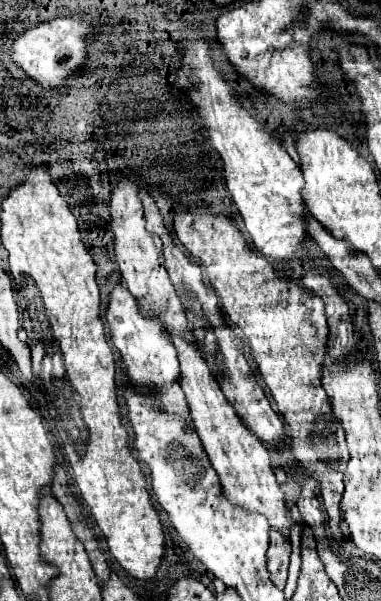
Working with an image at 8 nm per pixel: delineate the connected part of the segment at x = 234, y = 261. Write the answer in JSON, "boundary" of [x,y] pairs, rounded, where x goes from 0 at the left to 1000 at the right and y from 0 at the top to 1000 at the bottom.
{"boundary":[[[475,351],[459,358],[459,391],[486,411],[486,418],[528,434],[528,441],[543,441],[543,464],[554,468],[559,484],[575,494],[580,517],[643,551],[643,561],[659,571],[664,597],[680,611],[680,621],[690,634],[701,637],[722,671],[727,687],[743,691],[753,704],[753,740],[764,750],[774,750],[780,764],[774,774],[822,790],[837,804],[837,820],[848,827],[853,850],[864,854],[864,874],[869,874],[869,894],[879,900],[900,900],[906,887],[895,884],[895,854],[890,854],[890,834],[900,824],[900,787],[911,774],[911,740],[900,727],[900,710],[890,697],[869,684],[864,661],[853,657],[853,647],[843,644],[843,607],[853,594],[853,574],[864,564],[864,541],[853,531],[853,507],[848,498],[832,491],[801,484],[769,468],[738,464],[727,451],[711,444],[711,438],[675,418],[654,414],[643,394],[617,378],[617,371],[591,358],[528,358],[522,351]]]}

